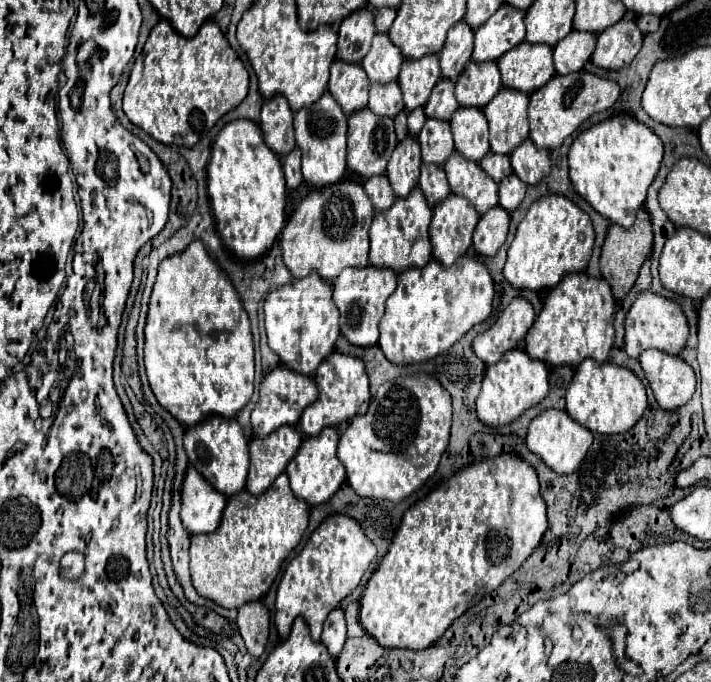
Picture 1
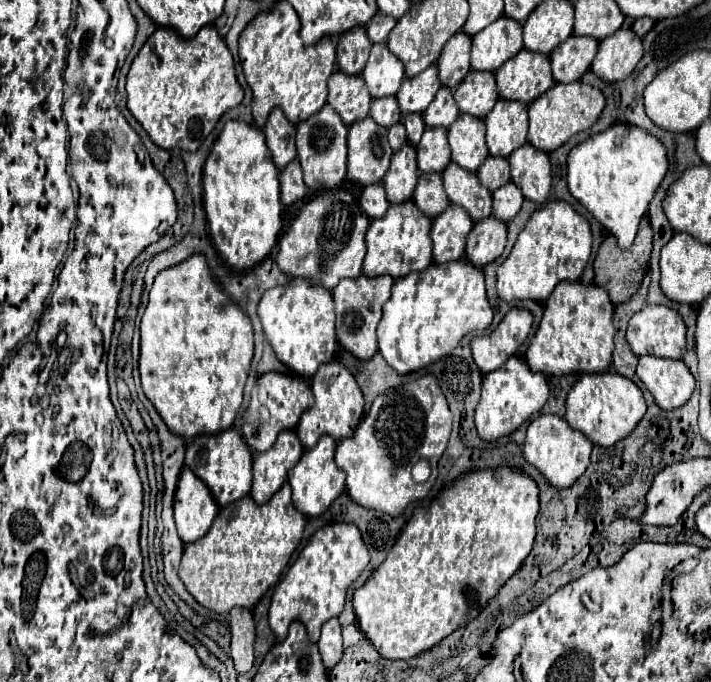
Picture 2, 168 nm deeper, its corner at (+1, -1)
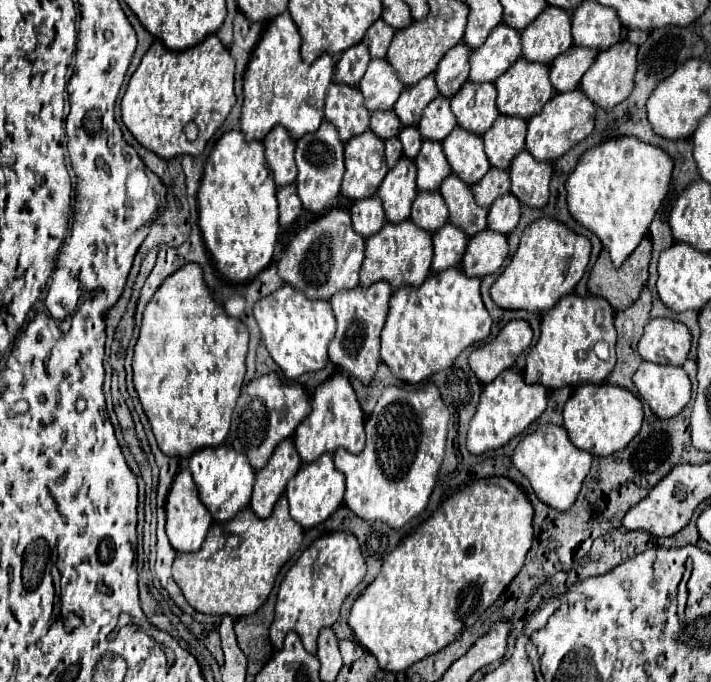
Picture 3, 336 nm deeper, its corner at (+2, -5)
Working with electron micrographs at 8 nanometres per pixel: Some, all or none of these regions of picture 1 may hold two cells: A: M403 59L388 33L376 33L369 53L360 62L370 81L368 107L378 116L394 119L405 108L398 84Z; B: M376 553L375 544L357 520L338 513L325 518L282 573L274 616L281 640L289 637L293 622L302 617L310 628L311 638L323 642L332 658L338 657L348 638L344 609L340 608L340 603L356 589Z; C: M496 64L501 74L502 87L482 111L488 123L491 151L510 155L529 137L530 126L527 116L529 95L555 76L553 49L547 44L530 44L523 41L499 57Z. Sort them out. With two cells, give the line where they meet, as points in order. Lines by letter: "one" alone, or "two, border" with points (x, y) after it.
A: two, border (397, 81), (375, 81), (370, 83)
B: two, border (339, 607), (335, 607), (326, 616), (322, 623), (320, 640)
C: two, border (502, 87), (519, 89), (528, 95)

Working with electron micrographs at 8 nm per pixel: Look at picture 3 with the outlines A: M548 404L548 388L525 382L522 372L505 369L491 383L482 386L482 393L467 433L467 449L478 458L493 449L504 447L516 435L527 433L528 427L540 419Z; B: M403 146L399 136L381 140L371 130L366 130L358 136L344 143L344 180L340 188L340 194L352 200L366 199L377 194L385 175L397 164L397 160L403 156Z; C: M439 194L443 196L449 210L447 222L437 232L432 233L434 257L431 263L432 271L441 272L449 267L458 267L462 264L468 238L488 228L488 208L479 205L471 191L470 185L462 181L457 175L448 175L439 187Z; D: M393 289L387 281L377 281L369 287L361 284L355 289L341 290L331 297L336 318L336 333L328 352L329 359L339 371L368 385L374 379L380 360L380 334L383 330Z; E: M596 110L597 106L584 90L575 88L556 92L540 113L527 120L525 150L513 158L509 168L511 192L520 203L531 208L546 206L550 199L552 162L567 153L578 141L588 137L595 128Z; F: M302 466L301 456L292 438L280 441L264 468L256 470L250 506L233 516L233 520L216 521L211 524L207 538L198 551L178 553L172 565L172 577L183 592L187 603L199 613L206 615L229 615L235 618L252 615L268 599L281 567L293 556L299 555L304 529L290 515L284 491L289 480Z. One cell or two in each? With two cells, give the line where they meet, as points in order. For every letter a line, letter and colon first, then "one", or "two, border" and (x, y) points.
A: one
B: two, border (384, 140), (385, 164), (389, 168)
C: two, border (447, 220), (453, 222), (468, 237)
D: one
E: two, border (525, 150), (536, 160), (551, 162)
F: two, border (283, 496), (274, 503), (271, 512), (264, 517), (258, 516), (250, 506)

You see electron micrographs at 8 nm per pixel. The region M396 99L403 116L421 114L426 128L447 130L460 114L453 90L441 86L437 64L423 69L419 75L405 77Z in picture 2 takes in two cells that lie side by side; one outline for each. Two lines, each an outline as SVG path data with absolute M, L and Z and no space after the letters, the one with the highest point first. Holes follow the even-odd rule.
M437 64L423 69L419 75L405 77L400 90L396 93L400 112L403 116L422 114L434 99L438 89L441 89L441 83Z
M441 86L428 108L421 114L426 128L448 129L457 120L460 110L456 106L453 90Z

